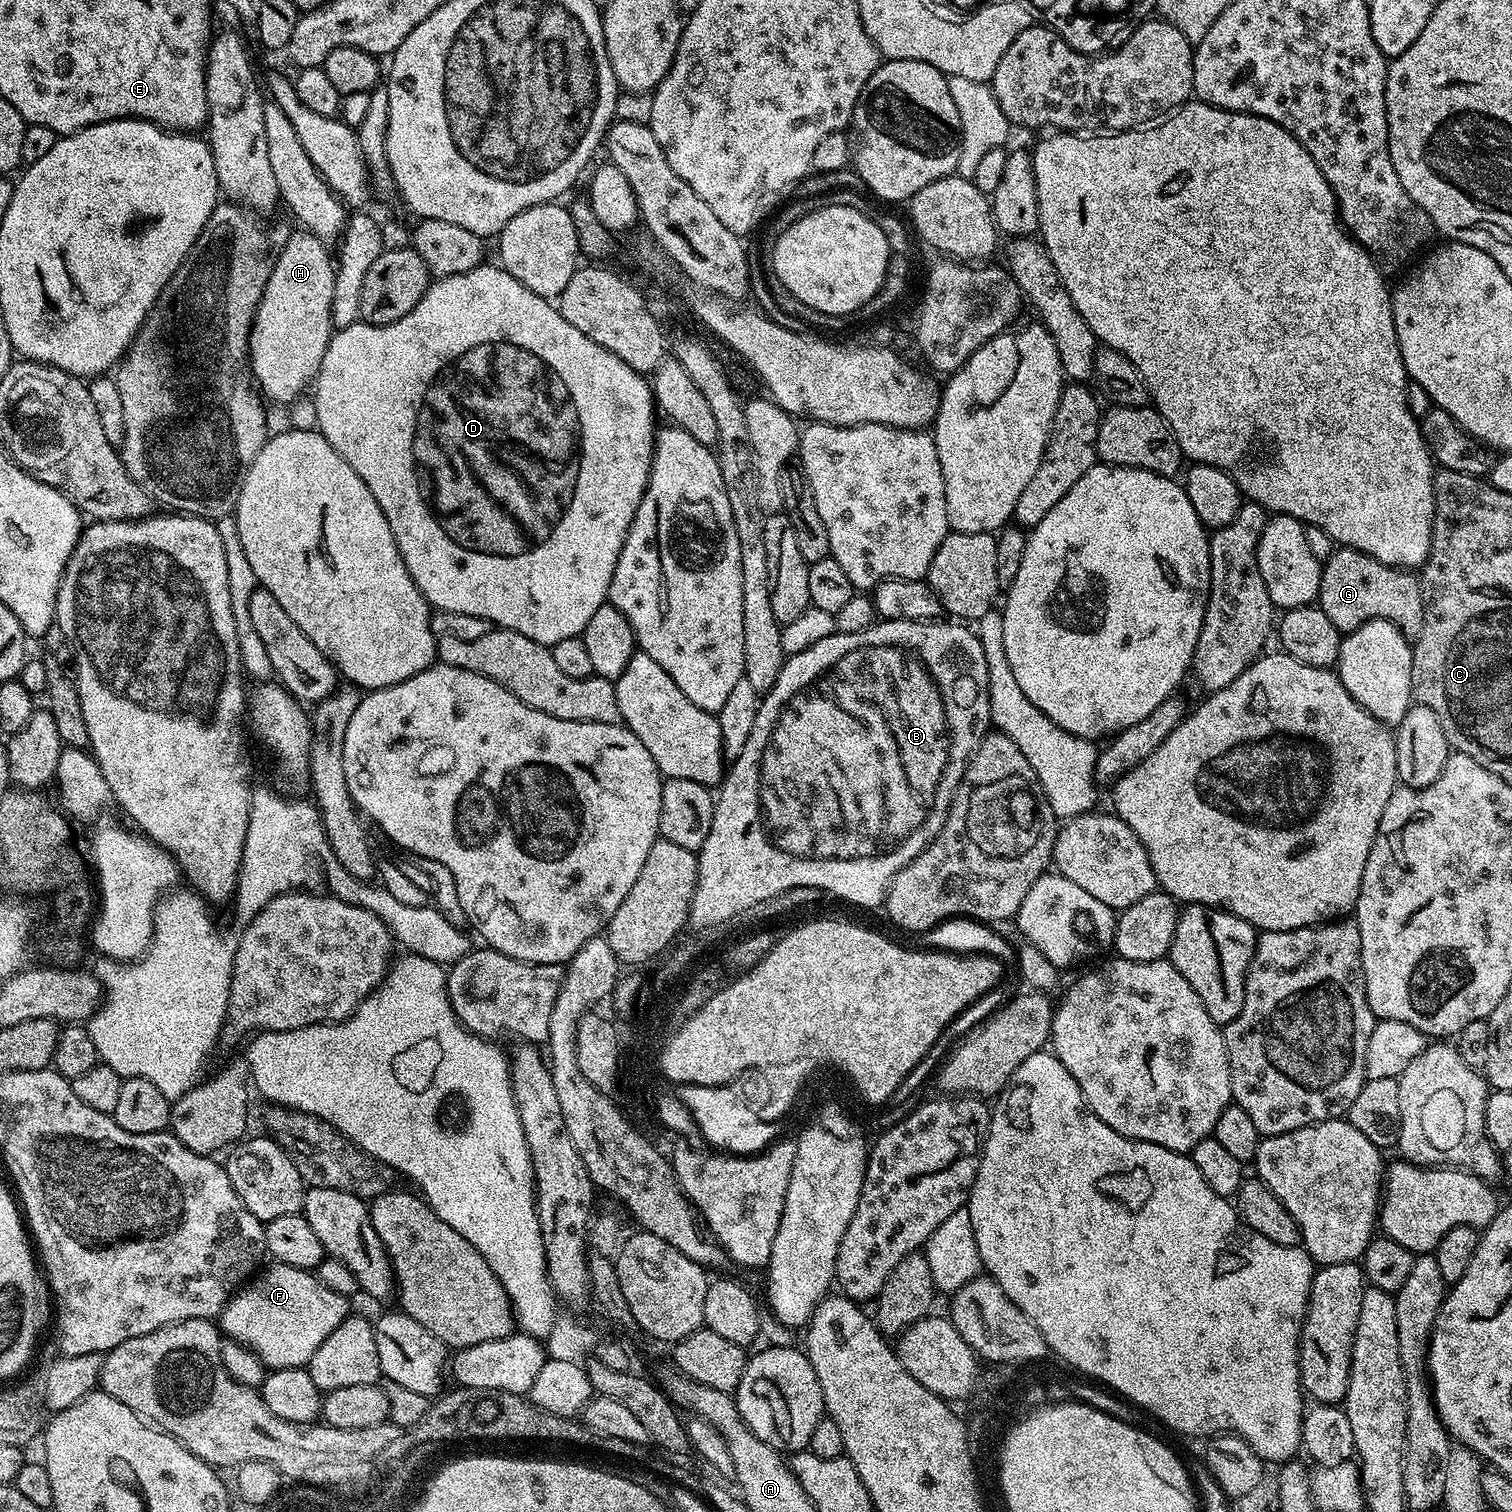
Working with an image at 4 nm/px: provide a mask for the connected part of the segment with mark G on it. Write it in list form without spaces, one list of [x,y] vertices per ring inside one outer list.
[[[1337,547],[1321,567],[1318,606],[1342,634],[1371,620],[1388,620],[1409,638],[1422,634],[1424,603],[1419,579],[1411,571],[1392,568],[1353,548]]]

